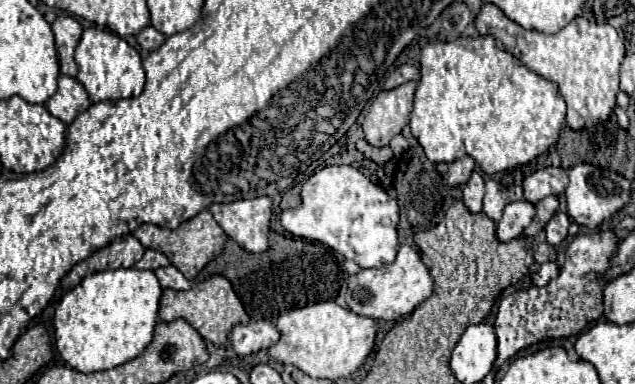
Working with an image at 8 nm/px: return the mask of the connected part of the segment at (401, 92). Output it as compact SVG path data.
M405 82L403 86L377 94L363 120L365 140L371 146L389 146L391 138L401 134L403 126L409 124L415 88L417 82Z

